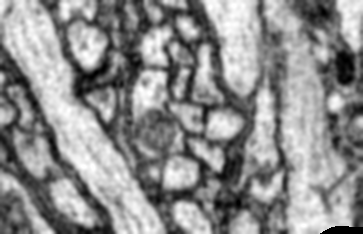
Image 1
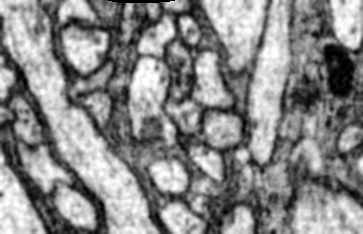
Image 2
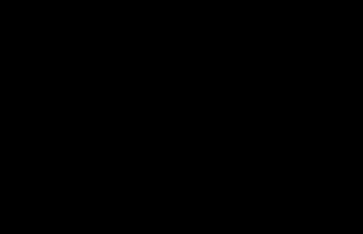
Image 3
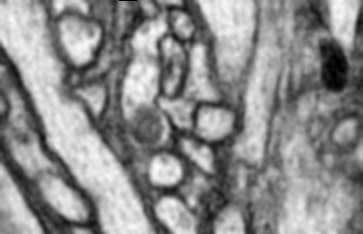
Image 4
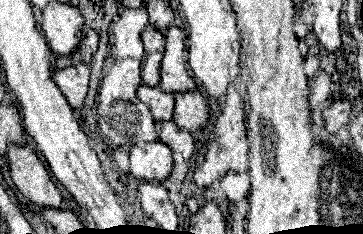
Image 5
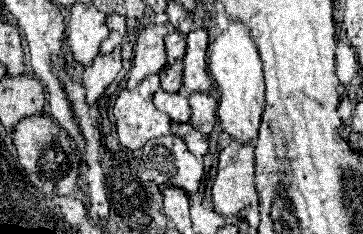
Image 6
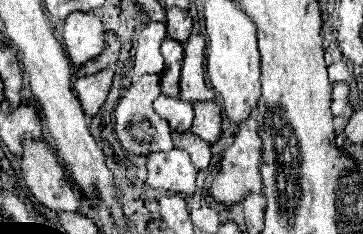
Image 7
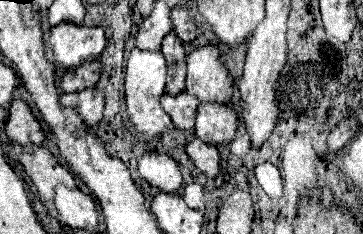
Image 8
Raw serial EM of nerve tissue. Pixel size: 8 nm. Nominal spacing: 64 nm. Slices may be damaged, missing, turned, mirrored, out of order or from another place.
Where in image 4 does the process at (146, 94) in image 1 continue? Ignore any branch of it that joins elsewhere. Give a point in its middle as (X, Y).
(145, 126)

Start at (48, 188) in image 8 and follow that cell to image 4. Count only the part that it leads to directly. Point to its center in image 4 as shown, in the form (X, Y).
(28, 151)

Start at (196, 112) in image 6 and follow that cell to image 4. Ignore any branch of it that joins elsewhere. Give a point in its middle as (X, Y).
(214, 123)

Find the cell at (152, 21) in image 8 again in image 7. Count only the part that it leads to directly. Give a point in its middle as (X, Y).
(148, 60)

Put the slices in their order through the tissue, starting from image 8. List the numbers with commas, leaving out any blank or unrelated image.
8, 2, 4, 1, 5, 7, 6

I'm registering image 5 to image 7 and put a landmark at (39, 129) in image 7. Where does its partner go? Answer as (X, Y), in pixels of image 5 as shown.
(20, 119)

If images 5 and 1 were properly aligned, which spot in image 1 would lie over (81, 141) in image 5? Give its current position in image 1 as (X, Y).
(112, 158)

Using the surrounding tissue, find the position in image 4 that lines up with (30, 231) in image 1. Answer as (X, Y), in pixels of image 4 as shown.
(14, 220)

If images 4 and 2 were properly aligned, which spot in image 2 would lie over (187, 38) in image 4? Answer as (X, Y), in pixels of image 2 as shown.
(194, 44)

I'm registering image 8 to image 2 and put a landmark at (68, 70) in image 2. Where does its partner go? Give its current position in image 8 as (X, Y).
(61, 65)

